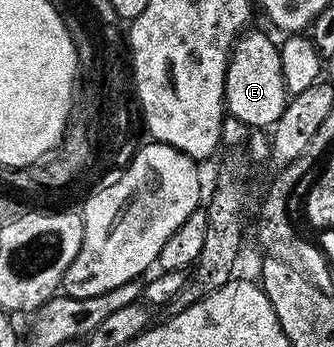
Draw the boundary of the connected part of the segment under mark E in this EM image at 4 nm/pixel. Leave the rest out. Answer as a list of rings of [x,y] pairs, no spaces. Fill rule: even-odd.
[[[247,33],[235,45],[230,65],[226,68],[226,108],[229,117],[244,120],[244,124],[248,124],[251,128],[258,128],[258,126],[270,128],[280,120],[288,101],[282,61],[280,60],[280,49],[275,43],[274,46],[270,43],[270,38],[266,34],[249,34]]]

